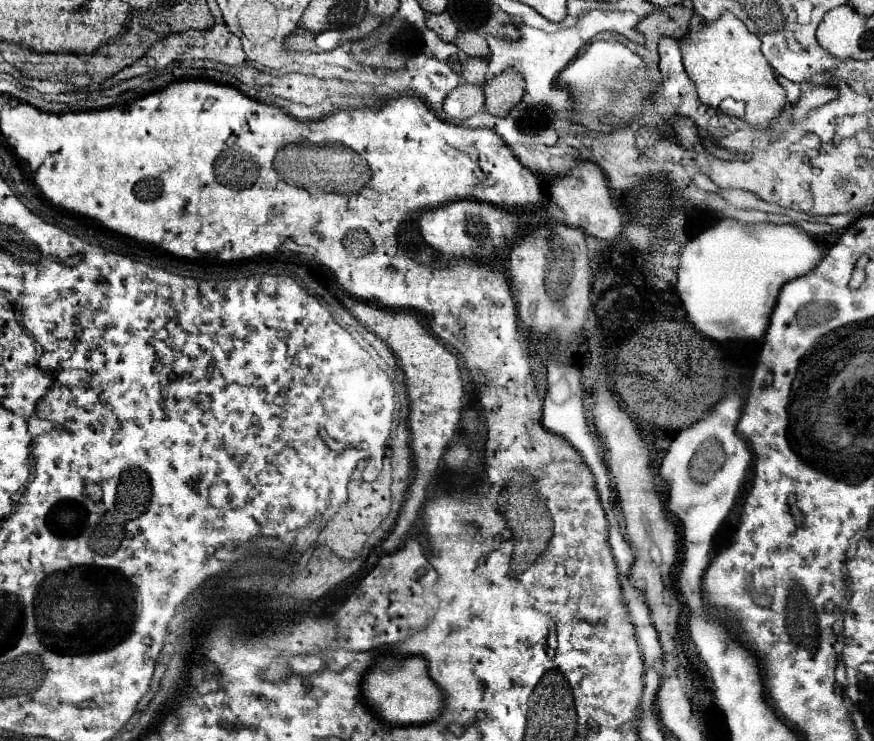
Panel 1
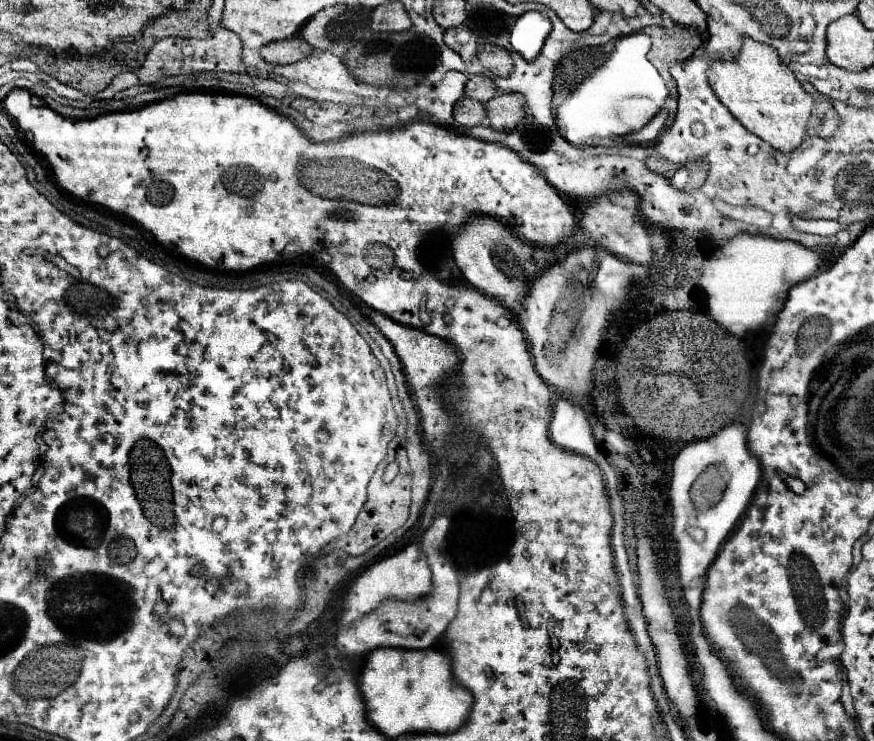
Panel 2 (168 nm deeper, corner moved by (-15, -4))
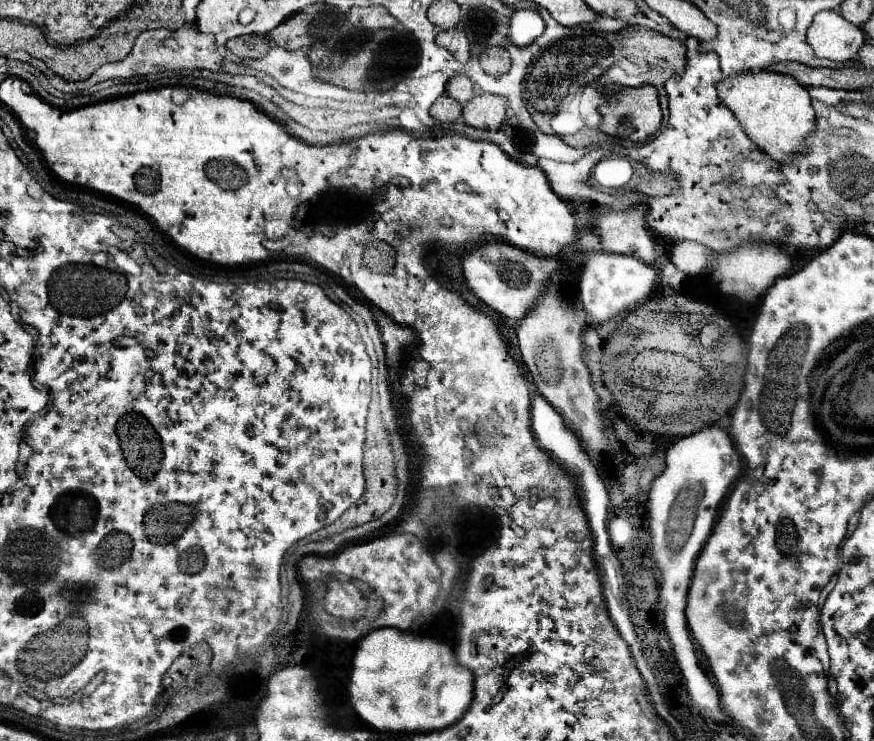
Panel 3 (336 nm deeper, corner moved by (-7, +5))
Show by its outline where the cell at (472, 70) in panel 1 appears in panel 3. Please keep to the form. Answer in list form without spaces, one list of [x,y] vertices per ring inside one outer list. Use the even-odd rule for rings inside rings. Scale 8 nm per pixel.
[[[455,74],[447,82],[447,96],[457,100],[459,104],[465,104],[469,98],[473,98],[473,82],[465,74]]]

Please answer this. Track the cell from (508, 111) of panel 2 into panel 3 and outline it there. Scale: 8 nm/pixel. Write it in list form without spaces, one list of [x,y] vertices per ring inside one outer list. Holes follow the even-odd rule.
[[[481,94],[463,106],[463,120],[467,126],[481,130],[499,130],[505,118],[507,98],[495,94]]]

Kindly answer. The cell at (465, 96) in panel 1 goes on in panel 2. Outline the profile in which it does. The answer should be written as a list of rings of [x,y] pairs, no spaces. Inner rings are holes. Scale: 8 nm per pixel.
[[[463,97],[463,99],[455,105],[453,115],[455,115],[455,121],[457,121],[457,123],[461,123],[461,125],[465,125],[465,127],[475,127],[475,125],[481,125],[481,121],[485,121],[487,111],[485,111],[485,105],[483,105],[483,103],[473,101],[473,99],[469,99],[469,97]],[[463,105],[469,107],[467,113],[461,109]]]

